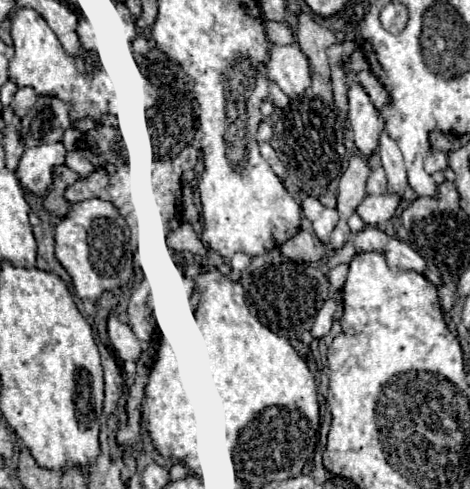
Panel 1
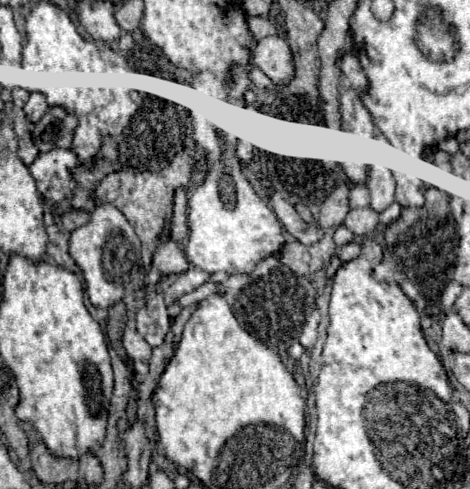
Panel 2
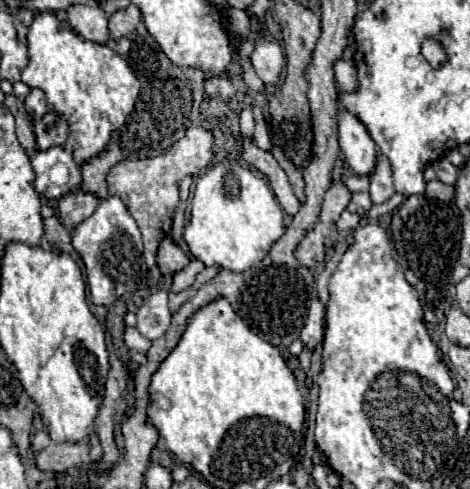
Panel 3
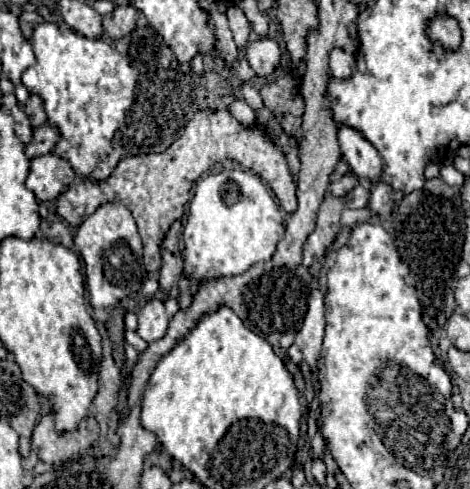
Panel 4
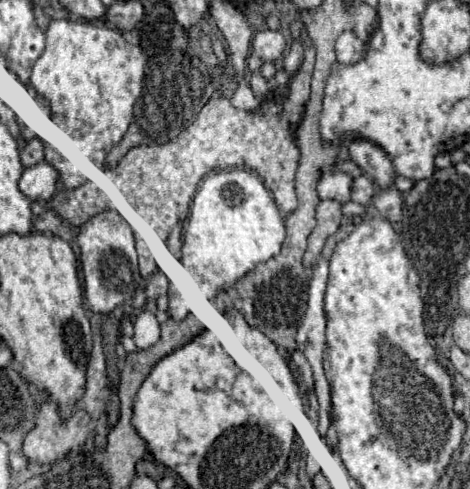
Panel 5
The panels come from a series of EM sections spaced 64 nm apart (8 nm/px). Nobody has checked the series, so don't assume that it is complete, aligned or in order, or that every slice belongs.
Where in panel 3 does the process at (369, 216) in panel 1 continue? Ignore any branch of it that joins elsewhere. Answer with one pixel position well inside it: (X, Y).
(361, 203)

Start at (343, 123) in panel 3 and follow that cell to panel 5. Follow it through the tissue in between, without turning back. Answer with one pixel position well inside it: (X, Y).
(375, 163)

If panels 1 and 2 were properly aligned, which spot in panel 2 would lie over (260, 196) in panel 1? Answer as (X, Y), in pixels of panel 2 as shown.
(245, 214)

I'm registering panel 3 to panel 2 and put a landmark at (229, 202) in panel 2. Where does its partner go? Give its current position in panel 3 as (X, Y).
(232, 186)

